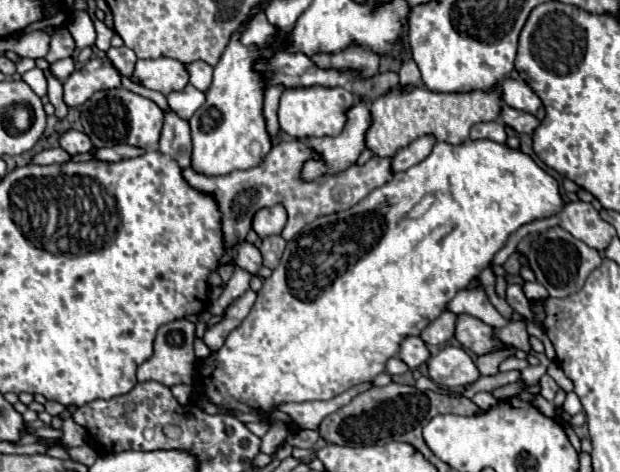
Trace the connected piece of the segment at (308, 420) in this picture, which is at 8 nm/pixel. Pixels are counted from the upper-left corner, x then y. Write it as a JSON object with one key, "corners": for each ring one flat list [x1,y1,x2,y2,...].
{"corners":[[359,384,359,386,353,386,349,388,347,392,335,396,333,400,327,400,327,402,301,402,301,404,279,404,277,410,285,412,289,418,291,418,291,424,297,428,297,430,319,430,319,424,325,416,329,416,331,412,335,412,337,408,345,406,355,394,363,392,371,388,371,384]]}

